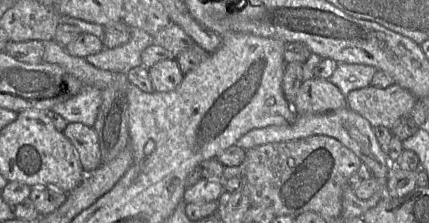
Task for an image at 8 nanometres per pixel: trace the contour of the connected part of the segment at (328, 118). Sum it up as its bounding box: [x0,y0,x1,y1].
[236,106,391,186]

